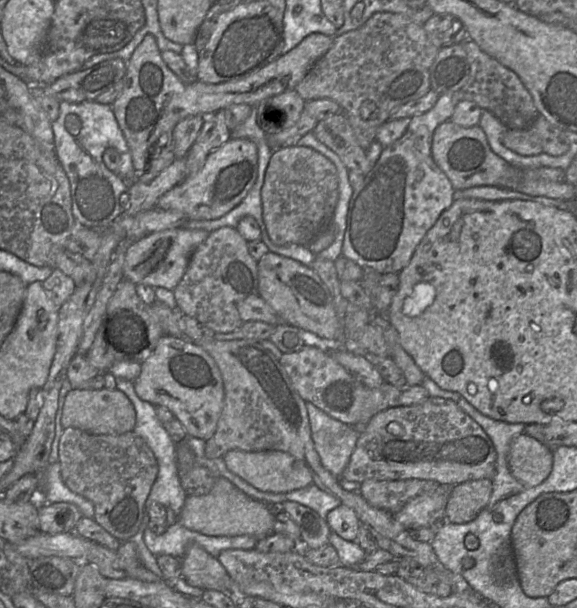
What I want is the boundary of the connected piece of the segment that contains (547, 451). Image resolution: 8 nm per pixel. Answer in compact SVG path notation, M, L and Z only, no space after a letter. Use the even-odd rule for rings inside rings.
M522 433L510 444L507 464L511 475L524 487L539 485L550 474L553 450L533 437Z

